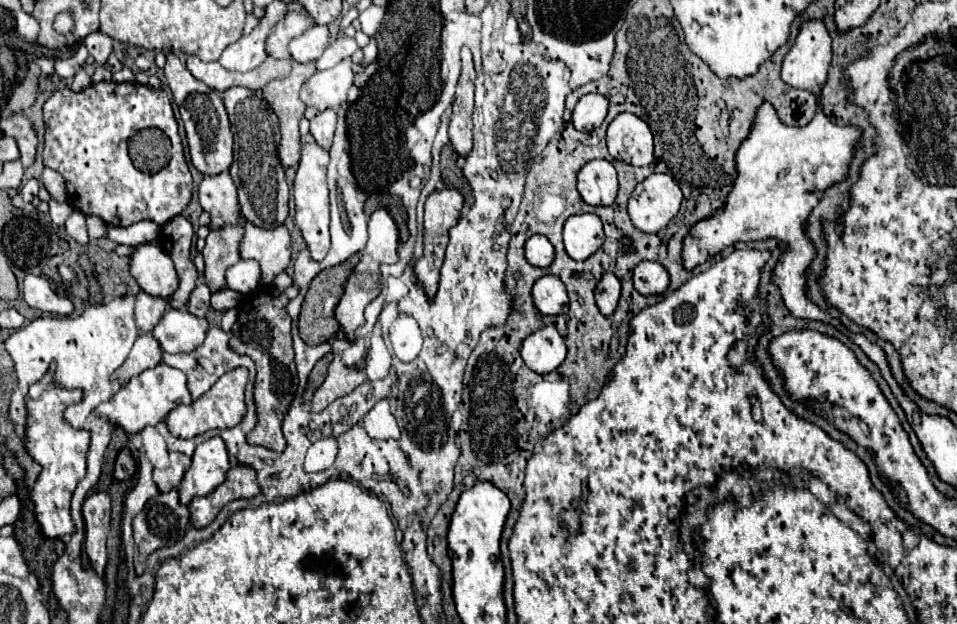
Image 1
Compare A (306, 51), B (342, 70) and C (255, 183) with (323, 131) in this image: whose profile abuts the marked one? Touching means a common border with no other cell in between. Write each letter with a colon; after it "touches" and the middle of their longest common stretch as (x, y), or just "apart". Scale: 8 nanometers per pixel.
A: apart
B: touches (328, 108)
C: apart

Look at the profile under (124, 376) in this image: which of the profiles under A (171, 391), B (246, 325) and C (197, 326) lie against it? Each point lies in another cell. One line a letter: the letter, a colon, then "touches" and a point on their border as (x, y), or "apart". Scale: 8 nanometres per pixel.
A: touches (141, 372)
B: apart
C: touches (157, 341)

